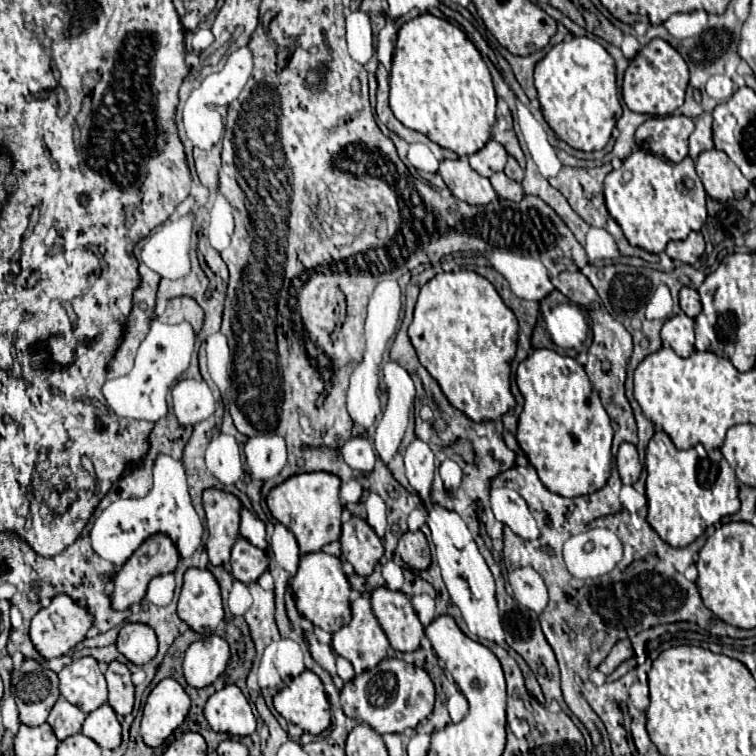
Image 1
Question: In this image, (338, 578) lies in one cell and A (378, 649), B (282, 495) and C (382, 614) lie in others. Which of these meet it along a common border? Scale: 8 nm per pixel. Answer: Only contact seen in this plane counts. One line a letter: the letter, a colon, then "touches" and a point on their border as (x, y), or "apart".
A: touches (350, 619)
B: touches (311, 552)
C: apart

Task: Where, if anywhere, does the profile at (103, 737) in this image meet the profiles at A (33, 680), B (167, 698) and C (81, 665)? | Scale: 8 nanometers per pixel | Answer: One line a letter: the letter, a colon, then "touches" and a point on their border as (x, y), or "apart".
A: apart
B: apart
C: touches (97, 708)

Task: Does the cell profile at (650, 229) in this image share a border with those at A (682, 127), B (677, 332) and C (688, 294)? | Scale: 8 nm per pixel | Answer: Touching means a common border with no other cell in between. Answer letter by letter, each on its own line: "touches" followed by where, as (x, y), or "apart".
A: touches (661, 157)
B: apart
C: apart

